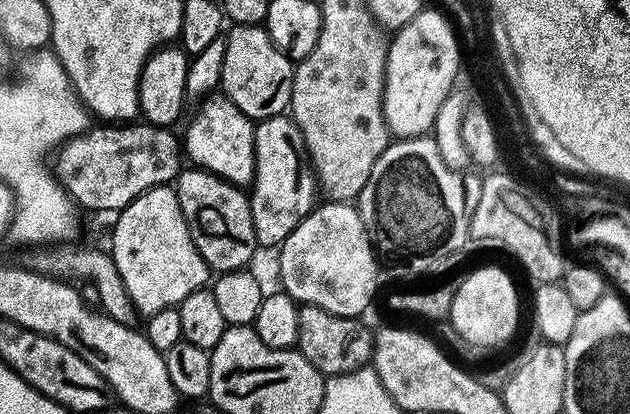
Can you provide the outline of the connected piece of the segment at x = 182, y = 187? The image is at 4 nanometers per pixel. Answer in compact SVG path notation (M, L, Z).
M199 167L181 168L174 188L180 210L194 239L194 247L209 270L222 274L244 269L252 257L252 248L256 249L258 245L248 206L249 194L241 186Z

